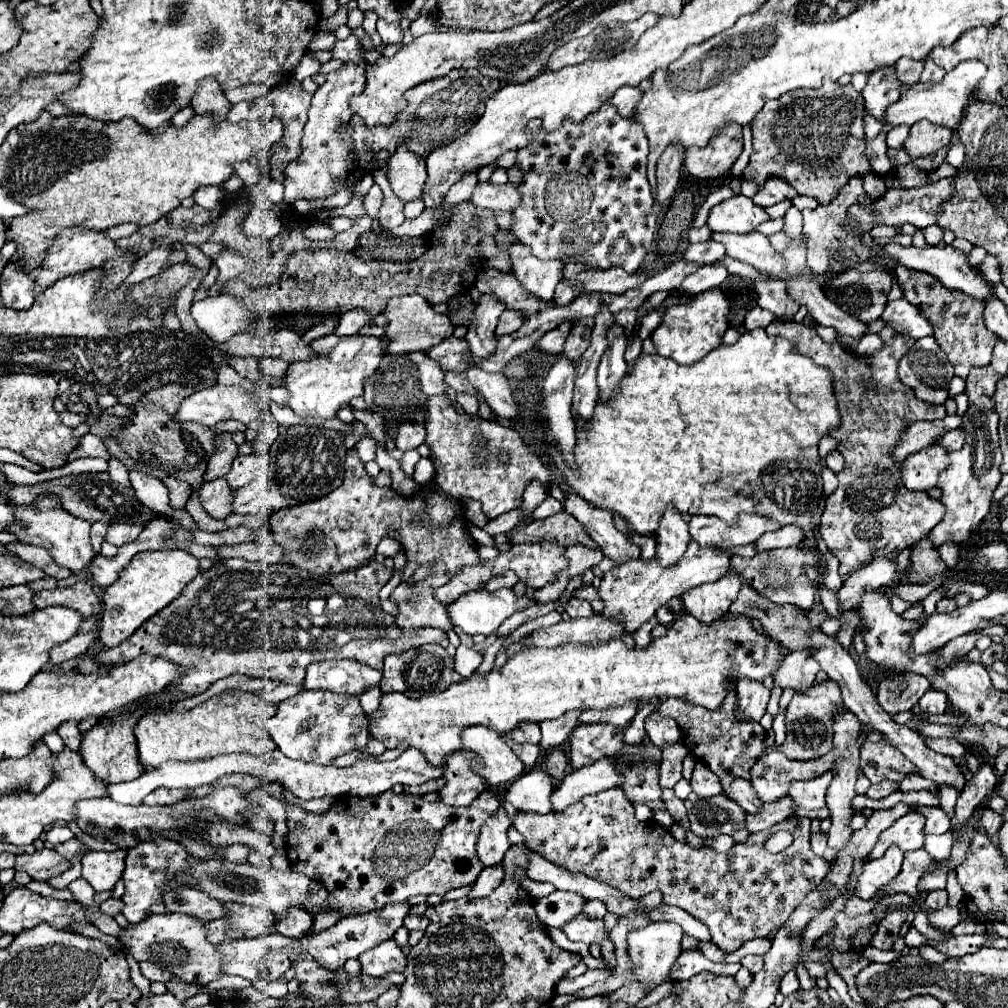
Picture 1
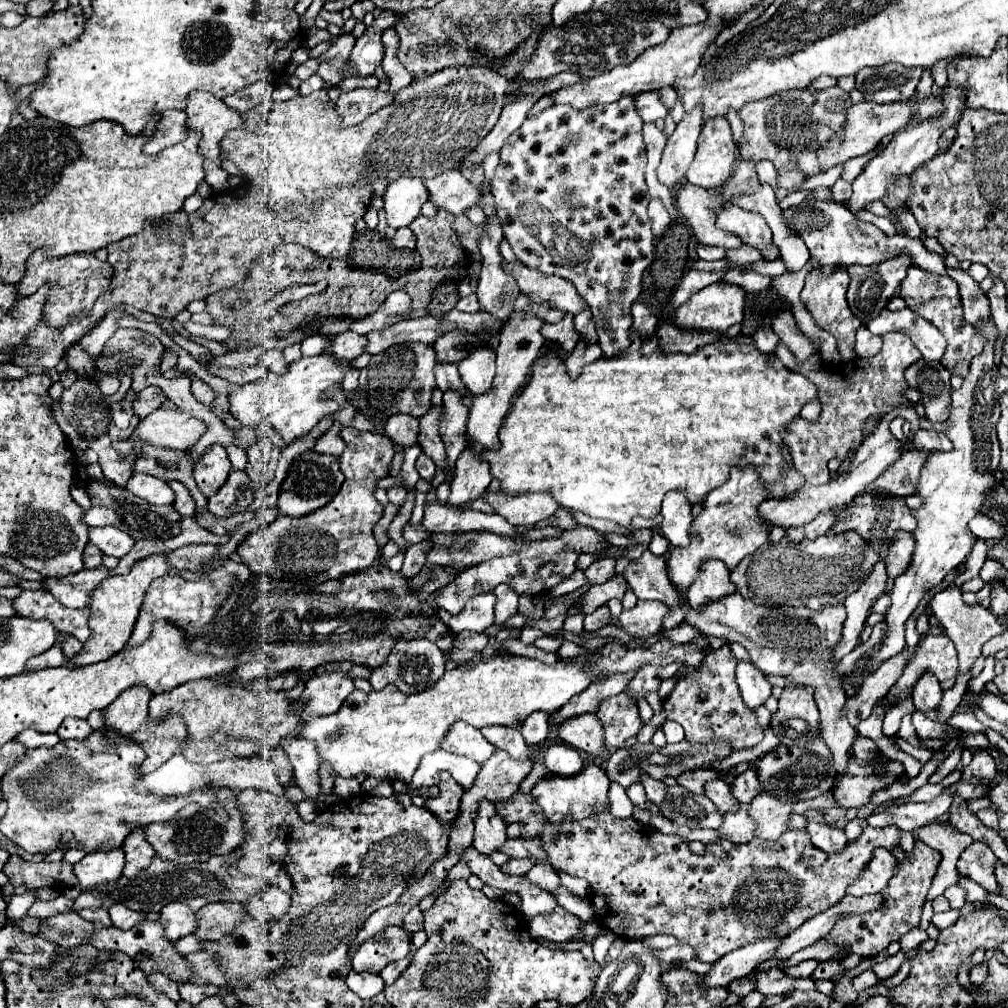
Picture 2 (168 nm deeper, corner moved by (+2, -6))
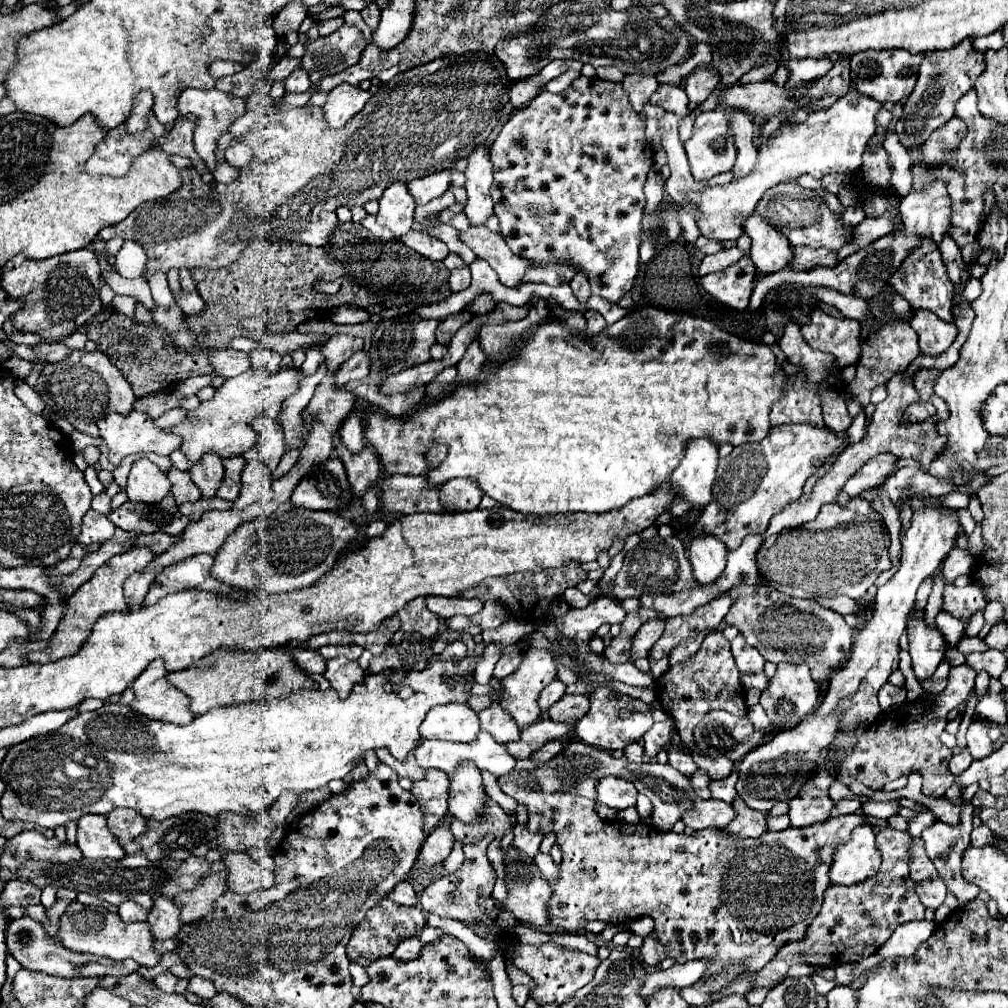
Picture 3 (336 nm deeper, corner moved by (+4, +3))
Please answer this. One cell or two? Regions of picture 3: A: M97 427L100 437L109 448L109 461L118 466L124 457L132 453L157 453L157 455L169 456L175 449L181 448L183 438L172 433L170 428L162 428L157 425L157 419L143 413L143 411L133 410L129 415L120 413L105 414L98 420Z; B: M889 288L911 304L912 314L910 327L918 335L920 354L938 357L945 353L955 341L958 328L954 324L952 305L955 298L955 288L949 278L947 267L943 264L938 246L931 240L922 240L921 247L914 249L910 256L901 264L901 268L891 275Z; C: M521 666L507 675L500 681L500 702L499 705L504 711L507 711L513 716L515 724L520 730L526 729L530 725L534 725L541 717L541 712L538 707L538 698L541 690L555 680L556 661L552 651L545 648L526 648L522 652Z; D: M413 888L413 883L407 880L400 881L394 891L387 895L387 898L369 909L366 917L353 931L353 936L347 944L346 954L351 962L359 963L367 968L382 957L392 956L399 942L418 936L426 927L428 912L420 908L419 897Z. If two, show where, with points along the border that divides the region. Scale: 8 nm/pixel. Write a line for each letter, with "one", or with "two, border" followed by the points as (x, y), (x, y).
A: one
B: two, border (913, 309), (915, 307), (931, 310), (941, 319), (949, 323), (953, 322)
C: one
D: two, border (387, 898), (394, 904), (404, 906), (418, 905)

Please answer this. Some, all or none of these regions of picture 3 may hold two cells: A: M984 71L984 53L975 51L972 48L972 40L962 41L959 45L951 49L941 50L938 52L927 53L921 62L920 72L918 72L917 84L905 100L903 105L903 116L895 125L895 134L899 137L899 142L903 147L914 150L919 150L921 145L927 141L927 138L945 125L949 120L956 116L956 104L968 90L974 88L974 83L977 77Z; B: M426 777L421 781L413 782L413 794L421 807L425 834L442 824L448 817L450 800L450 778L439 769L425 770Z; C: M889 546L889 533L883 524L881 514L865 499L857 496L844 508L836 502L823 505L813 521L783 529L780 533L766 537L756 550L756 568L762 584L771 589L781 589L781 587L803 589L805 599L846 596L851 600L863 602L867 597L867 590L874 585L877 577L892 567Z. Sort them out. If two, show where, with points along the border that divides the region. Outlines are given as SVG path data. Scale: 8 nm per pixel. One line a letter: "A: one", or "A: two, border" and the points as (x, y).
A: one
B: one
C: one

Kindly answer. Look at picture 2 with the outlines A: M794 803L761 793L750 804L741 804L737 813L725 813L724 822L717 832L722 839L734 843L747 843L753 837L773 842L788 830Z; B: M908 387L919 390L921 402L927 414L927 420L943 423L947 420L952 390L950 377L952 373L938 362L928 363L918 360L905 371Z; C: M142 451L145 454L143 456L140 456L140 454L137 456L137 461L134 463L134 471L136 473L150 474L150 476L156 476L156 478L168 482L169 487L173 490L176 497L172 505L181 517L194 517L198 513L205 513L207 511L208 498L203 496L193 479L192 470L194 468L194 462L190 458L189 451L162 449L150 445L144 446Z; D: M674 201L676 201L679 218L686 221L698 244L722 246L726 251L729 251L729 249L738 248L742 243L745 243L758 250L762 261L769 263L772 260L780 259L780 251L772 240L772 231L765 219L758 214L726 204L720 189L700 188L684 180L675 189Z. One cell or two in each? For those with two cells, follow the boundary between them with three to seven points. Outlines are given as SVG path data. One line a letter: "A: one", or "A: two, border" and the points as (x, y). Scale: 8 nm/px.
A: two, border (748, 804), (747, 812), (755, 822), (754, 836)
B: one
C: two, border (168, 482), (176, 479), (184, 484), (195, 502), (195, 511), (197, 513)
D: two, border (727, 204), (717, 215), (715, 224), (724, 231), (734, 233), (742, 242)

